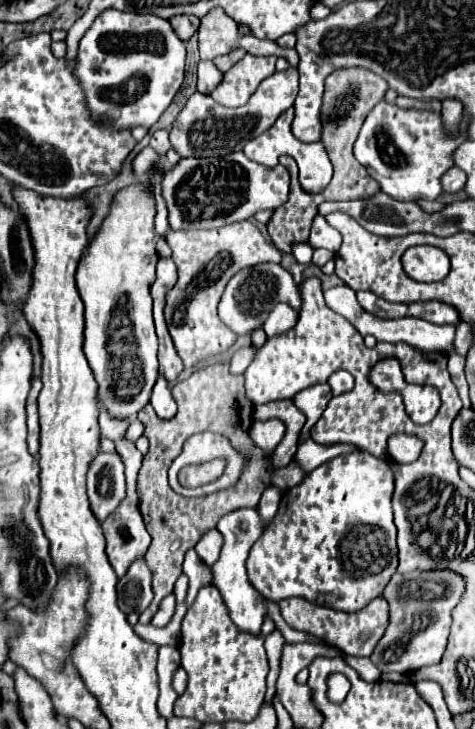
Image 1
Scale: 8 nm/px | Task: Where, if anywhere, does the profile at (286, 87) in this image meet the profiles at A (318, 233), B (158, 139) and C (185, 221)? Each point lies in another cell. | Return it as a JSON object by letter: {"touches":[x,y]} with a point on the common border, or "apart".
{"A":"apart","B":{"touches":[169,138]},"C":{"touches":[213,156]}}

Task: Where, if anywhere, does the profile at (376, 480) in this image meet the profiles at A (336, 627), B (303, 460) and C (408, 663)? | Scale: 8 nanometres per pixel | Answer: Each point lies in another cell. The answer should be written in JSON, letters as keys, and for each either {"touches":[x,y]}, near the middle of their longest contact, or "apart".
{"A":{"touches":[329,606]},"B":{"touches":[330,459]},"C":{"touches":[386,583]}}

